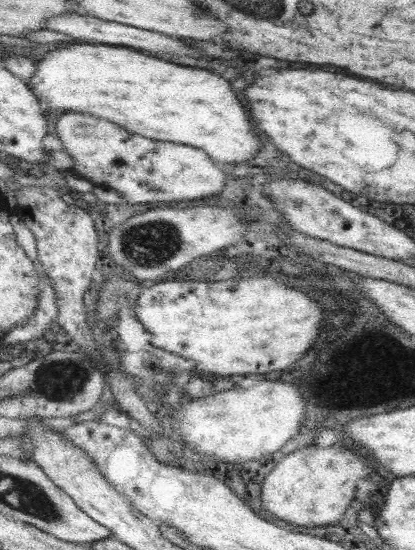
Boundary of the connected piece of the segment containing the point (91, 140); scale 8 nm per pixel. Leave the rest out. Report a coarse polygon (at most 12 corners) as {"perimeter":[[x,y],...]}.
{"perimeter":[[60,114],[73,169],[130,204],[229,184],[206,152]]}

